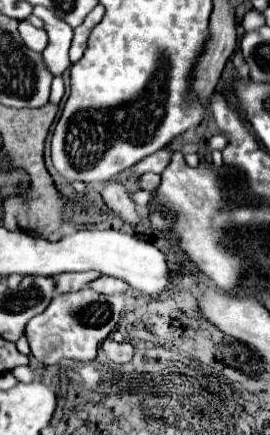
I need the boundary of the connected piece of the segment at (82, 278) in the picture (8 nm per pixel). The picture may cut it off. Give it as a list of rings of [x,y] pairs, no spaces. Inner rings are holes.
[[[60,273],[54,277],[56,283],[56,293],[68,293],[68,291],[78,291],[84,285],[88,285],[92,279],[96,279],[100,273]]]

